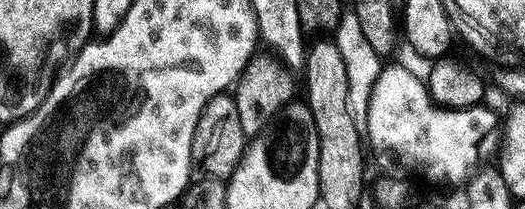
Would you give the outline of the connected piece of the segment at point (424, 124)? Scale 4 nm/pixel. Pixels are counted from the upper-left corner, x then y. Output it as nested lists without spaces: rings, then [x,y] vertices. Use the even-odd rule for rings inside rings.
[[[390,63],[377,77],[364,113],[364,132],[369,147],[371,144],[380,154],[392,152],[404,163],[420,166],[430,180],[459,185],[465,183],[477,167],[480,142],[493,135],[500,122],[499,115],[497,118],[486,104],[466,109],[436,104],[421,77],[419,79],[404,66]],[[380,113],[385,120],[378,120]]]

